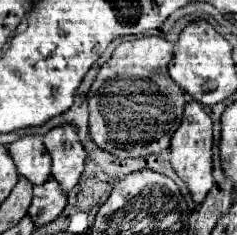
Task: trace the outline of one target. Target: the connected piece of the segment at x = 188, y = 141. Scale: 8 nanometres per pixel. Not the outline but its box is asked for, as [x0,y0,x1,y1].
[170,102,214,206]

